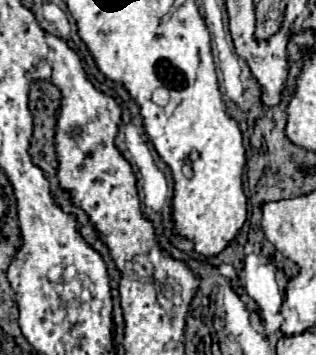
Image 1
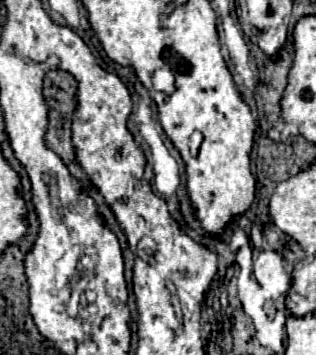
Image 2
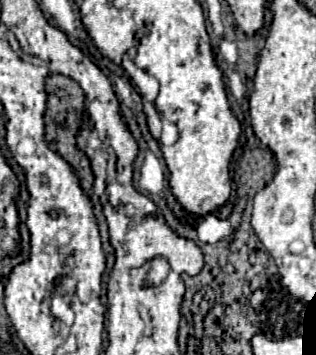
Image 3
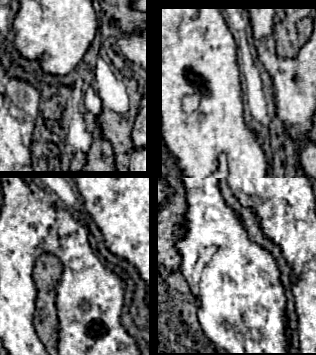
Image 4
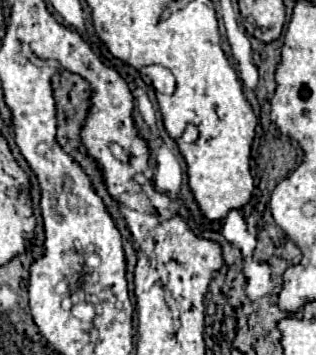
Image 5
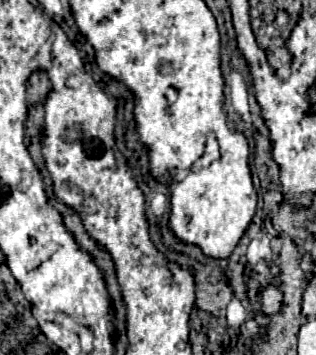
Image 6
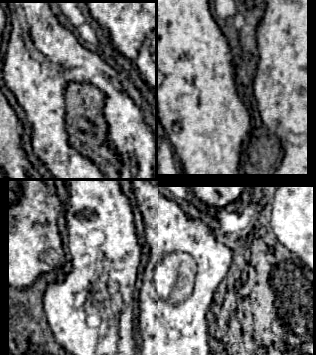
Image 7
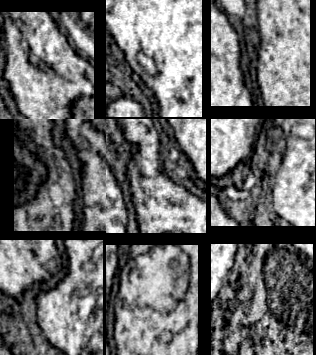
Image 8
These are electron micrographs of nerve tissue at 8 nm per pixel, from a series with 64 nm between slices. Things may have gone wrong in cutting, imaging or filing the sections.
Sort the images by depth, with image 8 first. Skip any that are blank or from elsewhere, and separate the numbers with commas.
8, 7, 3, 5, 2, 1, 4, 6

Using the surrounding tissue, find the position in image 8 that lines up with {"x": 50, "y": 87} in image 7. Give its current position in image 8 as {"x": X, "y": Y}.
{"x": 42, "y": 95}

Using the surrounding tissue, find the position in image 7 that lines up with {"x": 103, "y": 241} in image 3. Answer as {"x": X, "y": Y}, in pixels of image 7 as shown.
{"x": 135, "y": 242}

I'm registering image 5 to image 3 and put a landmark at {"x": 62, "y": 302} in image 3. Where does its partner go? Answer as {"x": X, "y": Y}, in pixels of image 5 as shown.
{"x": 88, "y": 301}

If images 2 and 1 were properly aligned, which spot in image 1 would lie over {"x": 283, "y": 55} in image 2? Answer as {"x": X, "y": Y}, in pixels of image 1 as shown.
{"x": 277, "y": 71}

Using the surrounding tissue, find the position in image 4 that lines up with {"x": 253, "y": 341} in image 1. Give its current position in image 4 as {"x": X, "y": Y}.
{"x": 102, "y": 153}

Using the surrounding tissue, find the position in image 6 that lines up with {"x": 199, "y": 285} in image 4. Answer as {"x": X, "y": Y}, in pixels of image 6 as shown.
{"x": 32, "y": 280}

